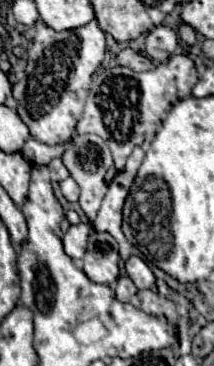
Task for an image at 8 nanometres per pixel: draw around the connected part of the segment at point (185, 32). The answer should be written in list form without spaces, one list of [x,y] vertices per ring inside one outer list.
[[[184,22],[178,26],[178,36],[180,36],[180,40],[186,42],[188,46],[192,46],[192,44],[196,42],[196,32],[194,32],[194,28],[188,26],[188,24],[184,24]]]

